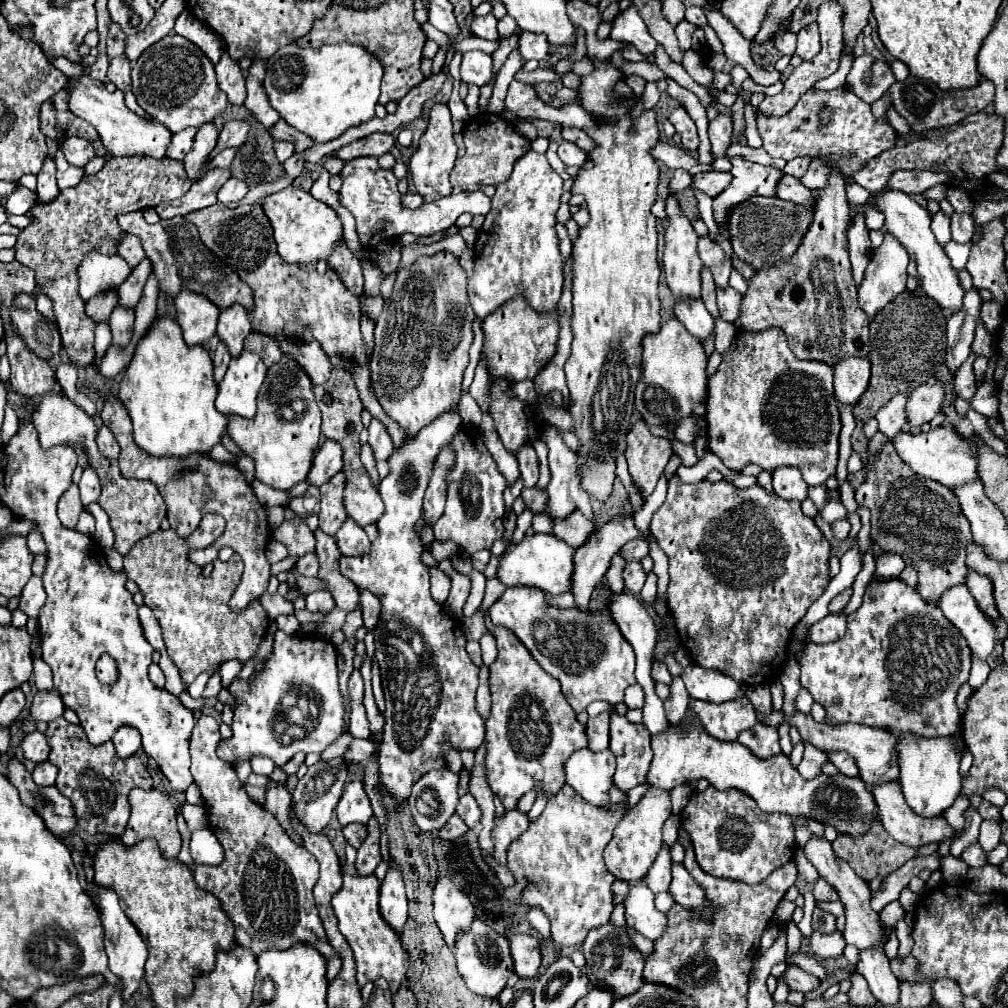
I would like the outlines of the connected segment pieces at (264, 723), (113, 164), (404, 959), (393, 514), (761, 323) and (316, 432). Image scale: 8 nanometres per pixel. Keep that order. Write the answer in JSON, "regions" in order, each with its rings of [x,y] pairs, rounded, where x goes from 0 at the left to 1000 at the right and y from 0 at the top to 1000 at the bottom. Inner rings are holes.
{"regions":[[[[275,625],[271,651],[263,657],[261,665],[245,675],[233,673],[227,681],[227,687],[233,692],[233,706],[229,716],[231,730],[217,736],[217,752],[227,758],[233,758],[237,754],[265,750],[273,756],[273,760],[283,760],[295,746],[320,746],[342,726],[342,698],[340,688],[336,685],[334,669],[334,645],[328,635],[314,631],[281,629],[279,625]]],[[[124,155],[108,159],[100,171],[84,175],[76,185],[59,190],[59,194],[45,202],[35,202],[31,206],[29,224],[17,234],[17,258],[31,266],[37,274],[39,286],[51,296],[55,317],[61,329],[63,347],[74,363],[88,363],[92,359],[92,337],[94,337],[94,317],[84,310],[84,298],[78,294],[78,274],[76,266],[84,254],[90,250],[114,254],[118,238],[126,234],[118,228],[116,214],[128,212],[132,208],[154,206],[158,200],[170,200],[186,192],[189,187],[184,175],[182,161],[144,155]]],[[[344,837],[342,839],[342,857],[340,857],[340,881],[330,889],[328,897],[332,903],[332,909],[336,913],[336,923],[344,931],[352,954],[354,954],[354,974],[360,980],[362,974],[370,974],[374,970],[382,970],[386,974],[386,982],[392,986],[400,972],[404,972],[406,962],[406,944],[398,935],[398,927],[388,923],[388,919],[378,911],[376,905],[376,873],[368,867],[364,871],[356,871],[352,867],[352,849],[354,843]]],[[[447,407],[443,411],[432,415],[430,419],[419,425],[410,435],[404,435],[398,444],[390,444],[386,458],[386,470],[376,480],[376,490],[382,498],[382,510],[376,514],[376,534],[368,540],[368,548],[346,554],[340,552],[338,565],[340,569],[350,575],[356,583],[370,587],[376,591],[380,603],[378,603],[378,615],[372,623],[372,651],[376,655],[378,663],[378,675],[380,675],[380,687],[382,687],[382,722],[380,722],[380,734],[378,734],[378,746],[376,746],[376,766],[378,766],[378,778],[380,782],[394,792],[394,796],[406,792],[408,780],[426,764],[439,762],[439,748],[438,748],[438,734],[439,730],[445,730],[445,736],[453,742],[467,742],[473,744],[473,740],[481,732],[481,716],[471,704],[471,685],[473,685],[473,667],[475,663],[467,657],[465,649],[461,647],[461,629],[453,627],[453,617],[445,613],[439,607],[439,601],[434,599],[426,587],[426,563],[418,558],[418,536],[412,530],[412,518],[420,514],[420,490],[424,486],[426,474],[430,470],[430,456],[436,450],[439,438],[445,438],[459,421],[453,407]],[[396,617],[400,623],[410,625],[420,635],[420,649],[418,657],[404,657],[404,651],[410,651],[410,647],[404,645],[404,641],[398,641],[398,633],[388,627],[388,619]]],[[[828,169],[818,187],[813,188],[813,200],[809,204],[809,216],[805,220],[803,230],[799,232],[795,244],[783,256],[783,260],[751,268],[751,272],[743,278],[743,288],[737,294],[735,312],[729,317],[733,327],[761,327],[765,323],[773,323],[783,337],[783,345],[795,357],[811,357],[822,363],[840,355],[852,353],[860,355],[862,351],[862,315],[850,302],[850,284],[844,276],[844,260],[840,248],[840,228],[844,220],[844,206],[838,194],[838,181],[834,173]]],[[[287,351],[265,367],[265,375],[257,387],[253,415],[229,413],[225,431],[233,440],[253,456],[253,474],[277,486],[287,486],[305,474],[313,446],[318,435],[318,411],[311,391],[311,379],[301,363]]]]}

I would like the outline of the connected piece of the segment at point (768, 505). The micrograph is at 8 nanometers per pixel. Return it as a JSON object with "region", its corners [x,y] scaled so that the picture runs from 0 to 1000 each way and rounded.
{"region":[[[672,470],[666,472],[664,476],[664,488],[662,488],[662,496],[658,498],[658,502],[648,510],[646,516],[646,528],[650,530],[650,534],[654,536],[654,542],[658,544],[658,548],[664,554],[664,583],[662,583],[662,599],[664,605],[670,613],[670,621],[674,627],[674,637],[684,645],[684,649],[688,651],[688,657],[693,659],[699,665],[713,665],[715,669],[721,669],[723,673],[729,673],[729,677],[737,679],[737,681],[755,681],[755,679],[767,679],[773,669],[775,669],[775,661],[779,657],[779,653],[783,651],[783,635],[787,629],[789,619],[799,611],[801,603],[818,587],[818,583],[824,577],[822,571],[822,538],[820,534],[814,530],[814,526],[809,522],[807,514],[801,514],[795,508],[795,498],[781,498],[777,494],[769,494],[769,490],[761,490],[755,482],[747,482],[747,484],[729,484],[727,480],[715,476],[715,478],[703,478],[703,476],[695,476],[691,480],[680,480],[676,478],[676,474]]]}

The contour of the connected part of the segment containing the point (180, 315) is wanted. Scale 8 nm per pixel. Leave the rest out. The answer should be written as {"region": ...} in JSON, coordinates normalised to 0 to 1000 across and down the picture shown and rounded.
{"region":[[[182,288],[174,296],[174,306],[176,306],[176,319],[188,343],[201,341],[213,331],[219,308],[207,296],[201,296],[201,292]]]}

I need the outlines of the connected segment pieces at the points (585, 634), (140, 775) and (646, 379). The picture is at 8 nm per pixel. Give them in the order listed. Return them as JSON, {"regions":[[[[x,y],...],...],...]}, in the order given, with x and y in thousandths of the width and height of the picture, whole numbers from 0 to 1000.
{"regions":[[[[505,581],[485,603],[489,621],[505,623],[535,657],[535,661],[557,677],[559,688],[570,706],[580,706],[590,694],[612,698],[618,685],[630,679],[630,647],[618,633],[602,605],[574,611],[574,605],[545,601],[537,585],[527,581]]],[[[63,710],[49,718],[47,734],[51,740],[49,756],[59,762],[57,770],[57,782],[61,788],[64,788],[74,802],[78,823],[88,827],[106,827],[106,829],[120,829],[126,821],[126,812],[130,808],[128,800],[128,786],[132,782],[144,782],[148,784],[152,774],[144,758],[138,754],[138,750],[130,752],[118,752],[114,748],[112,736],[104,736],[98,740],[92,740],[86,736],[84,724],[78,718],[66,716]]],[[[672,315],[660,319],[652,331],[638,335],[638,373],[630,387],[630,403],[644,423],[670,429],[672,419],[686,413],[688,405],[699,399],[701,379],[701,351],[697,339],[686,333]]]]}

